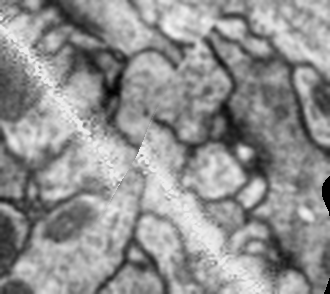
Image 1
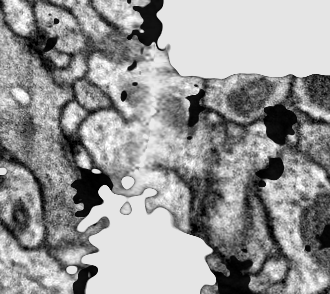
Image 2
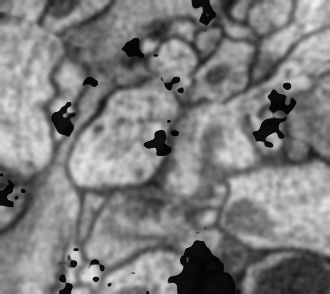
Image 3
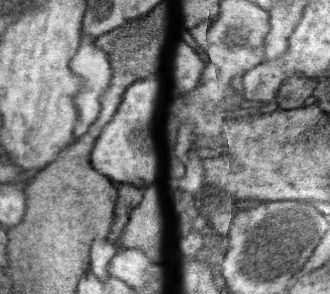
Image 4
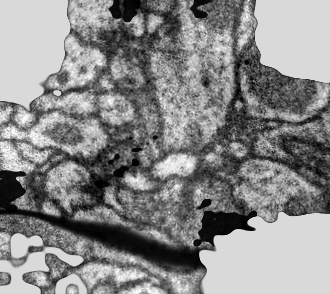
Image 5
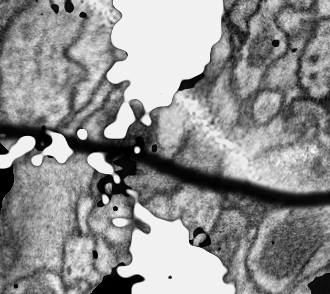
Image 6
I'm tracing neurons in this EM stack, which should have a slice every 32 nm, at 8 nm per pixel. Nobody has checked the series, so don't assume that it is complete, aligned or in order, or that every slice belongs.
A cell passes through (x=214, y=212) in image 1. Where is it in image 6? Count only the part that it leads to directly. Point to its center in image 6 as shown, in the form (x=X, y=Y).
(x=238, y=18)

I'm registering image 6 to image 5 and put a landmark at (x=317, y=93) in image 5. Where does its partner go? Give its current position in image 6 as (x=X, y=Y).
(x=270, y=280)

